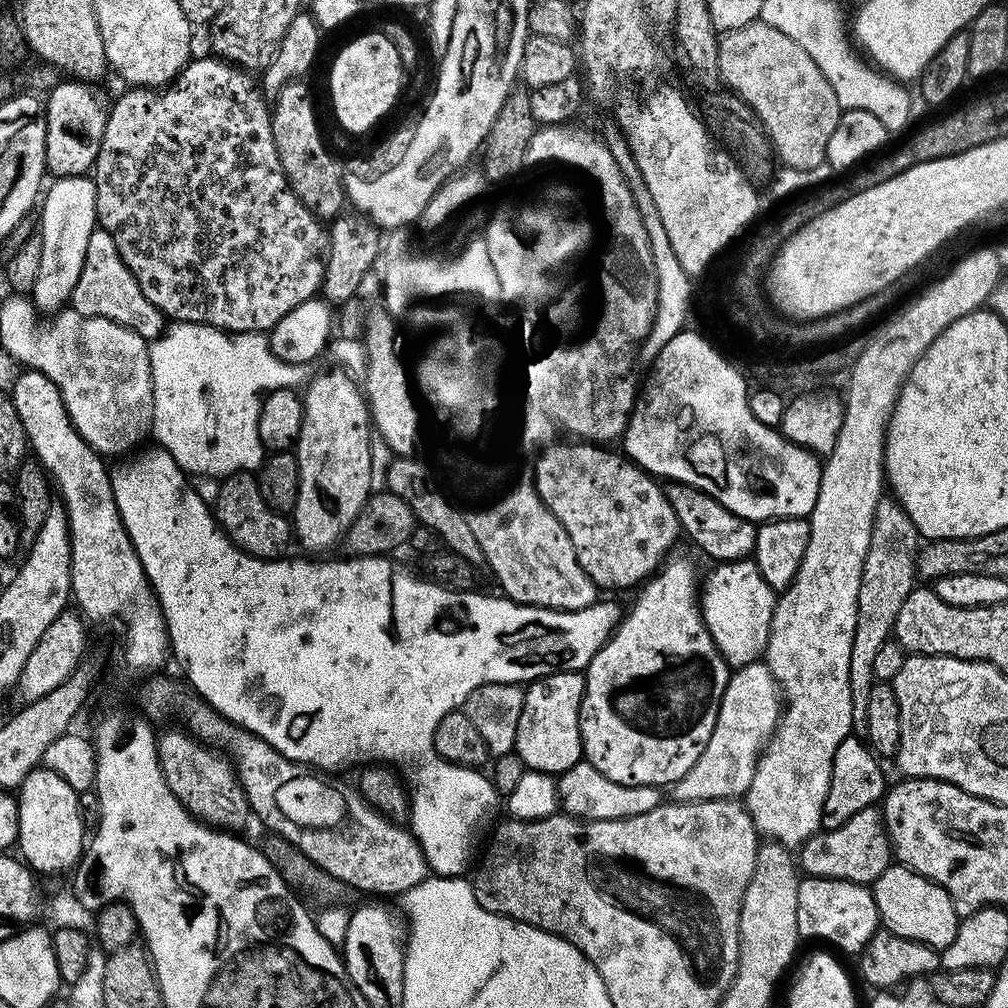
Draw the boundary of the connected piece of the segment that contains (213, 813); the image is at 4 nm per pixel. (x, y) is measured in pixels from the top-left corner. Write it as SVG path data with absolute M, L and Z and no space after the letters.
M179 731L159 733L156 741L156 759L174 798L201 824L221 830L240 830L236 828L250 820L250 809L232 761L191 732Z

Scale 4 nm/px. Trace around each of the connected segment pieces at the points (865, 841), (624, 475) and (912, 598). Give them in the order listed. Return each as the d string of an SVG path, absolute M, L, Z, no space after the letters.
M871 806L858 810L856 814L835 826L837 828L832 828L829 832L818 831L816 835L809 837L804 844L800 845L798 849L799 867L808 876L849 880L865 886L875 884L876 879L890 867L894 860L881 809Z
M592 442L572 443L576 444L553 443L541 451L545 452L536 464L536 492L544 507L551 512L553 521L564 527L564 532L576 551L576 560L580 563L581 570L598 587L635 589L649 579L650 572L640 568L639 562L632 556L648 552L649 566L659 569L669 559L668 551L675 546L676 539L681 539L680 519L674 514L665 489L637 464L621 455L615 456L614 453L607 452L607 447L597 446Z
M916 586L898 611L894 640L897 640L908 654L931 654L951 658L953 654L960 652L960 662L987 660L992 664L996 656L1004 656L998 644L998 614L1002 616L1000 610L994 610L994 604L989 608L950 606L942 602L942 598L938 598L931 587Z

